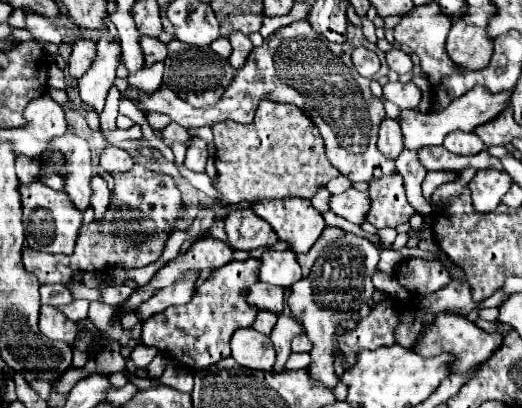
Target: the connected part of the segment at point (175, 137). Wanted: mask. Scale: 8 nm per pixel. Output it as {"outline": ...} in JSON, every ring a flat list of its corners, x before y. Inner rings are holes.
{"outline":[[170,122,164,130,162,130,162,138,166,142,166,146,170,146,172,142,186,142,188,140,188,130,180,128,180,124]]}

